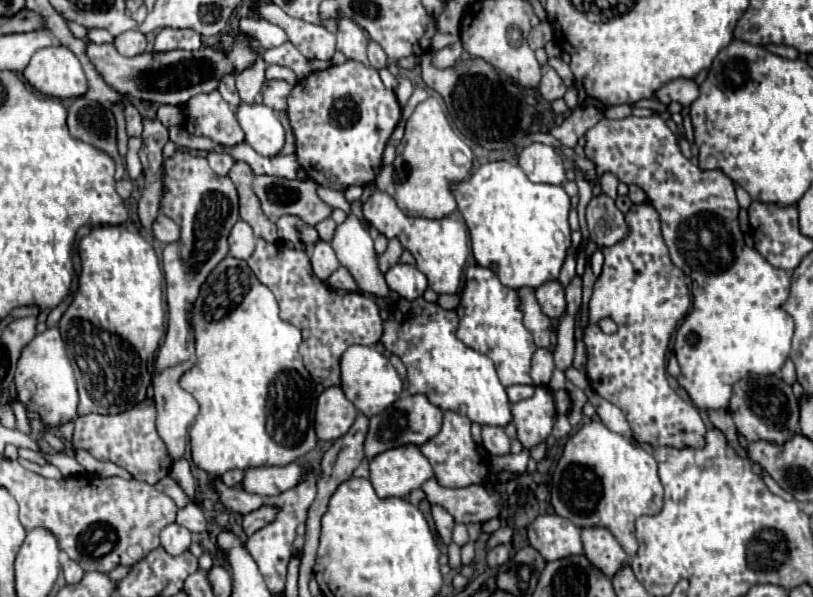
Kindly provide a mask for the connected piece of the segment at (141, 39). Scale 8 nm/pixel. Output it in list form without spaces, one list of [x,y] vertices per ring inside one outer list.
[[[129,30],[129,32],[123,32],[119,36],[115,36],[115,48],[119,50],[119,54],[123,56],[137,56],[137,54],[143,54],[145,52],[145,34],[139,32],[139,30]]]

